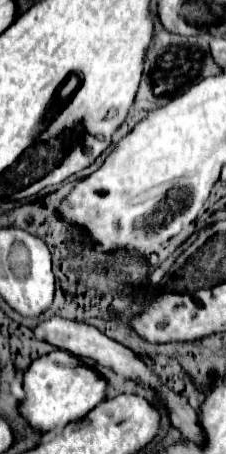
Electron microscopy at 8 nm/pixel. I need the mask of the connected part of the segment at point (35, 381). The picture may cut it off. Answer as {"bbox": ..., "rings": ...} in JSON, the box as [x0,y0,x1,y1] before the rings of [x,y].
{"bbox":[17,349,107,435],"rings":[[[57,349],[51,351],[49,355],[35,359],[25,371],[23,375],[25,399],[19,403],[17,411],[27,421],[27,425],[31,425],[31,429],[43,435],[75,419],[83,419],[87,411],[91,411],[97,403],[105,399],[105,387],[107,387],[105,379],[101,379],[95,371],[85,369],[85,365],[81,365],[75,355],[71,357],[67,351]]]}

